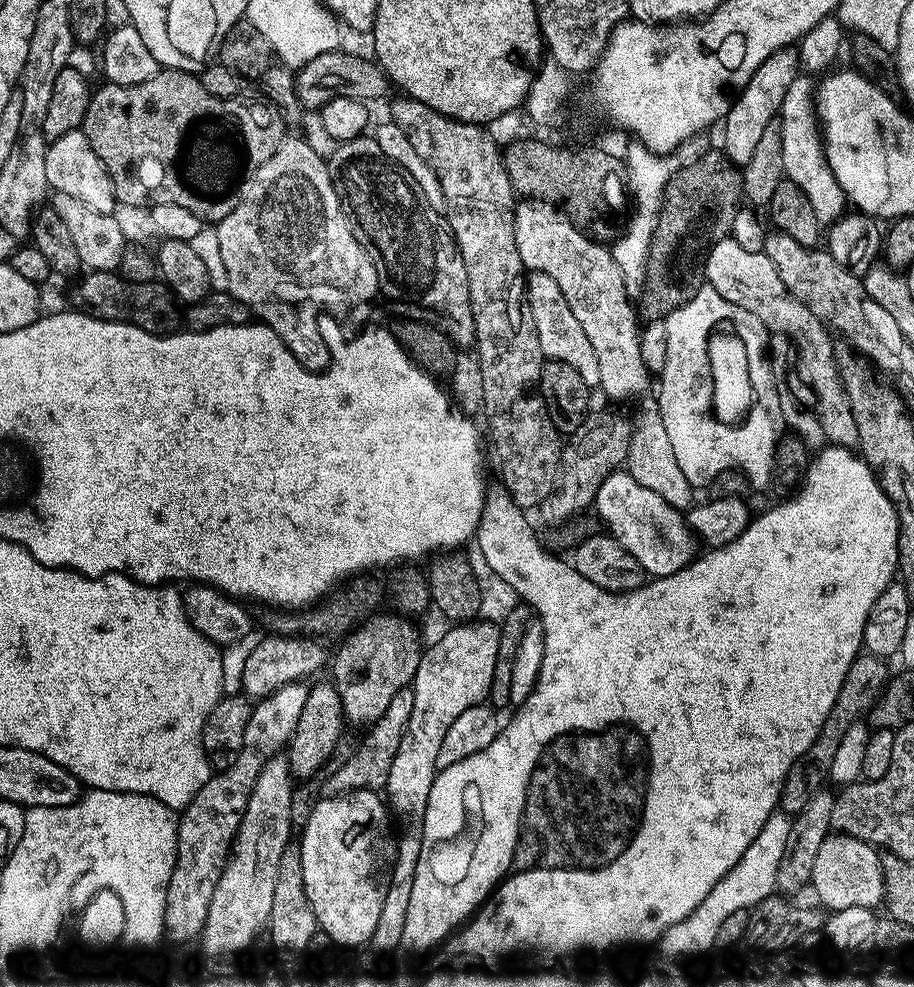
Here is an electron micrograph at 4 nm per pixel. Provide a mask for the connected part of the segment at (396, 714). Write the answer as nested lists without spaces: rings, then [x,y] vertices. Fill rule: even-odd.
[[[411,687],[398,690],[390,706],[386,706],[386,714],[378,718],[376,723],[367,729],[368,737],[360,744],[360,749],[345,764],[340,764],[328,776],[322,790],[324,796],[343,796],[345,792],[363,792],[365,790],[387,789],[390,778],[390,766],[394,766],[394,758],[398,754],[398,746],[402,746],[402,738],[408,729],[410,714],[414,710],[414,694]]]

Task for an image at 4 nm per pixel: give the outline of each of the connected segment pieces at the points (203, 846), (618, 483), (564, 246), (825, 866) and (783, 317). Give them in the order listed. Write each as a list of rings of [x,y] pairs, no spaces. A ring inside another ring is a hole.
[[[295,682],[282,685],[270,693],[252,709],[252,717],[246,726],[246,738],[240,755],[223,769],[221,776],[209,778],[188,805],[179,813],[176,825],[176,865],[168,883],[168,901],[164,911],[164,927],[167,935],[177,936],[180,942],[199,937],[204,929],[206,914],[210,910],[210,898],[222,878],[228,856],[232,852],[232,839],[236,837],[242,814],[256,785],[258,774],[279,750],[287,749],[298,726],[302,708],[306,706],[309,685]]]
[[[627,470],[612,472],[598,486],[595,510],[601,522],[608,527],[605,528],[607,535],[630,550],[649,577],[673,576],[698,555],[698,540],[688,525],[685,513],[670,506],[666,498],[658,498],[654,490],[646,490],[646,486],[642,486],[642,482],[635,480]]]
[[[521,199],[519,203],[515,205],[512,217],[514,218],[514,242],[518,246],[518,254],[520,260],[527,269],[528,272],[541,272],[542,274],[550,274],[550,278],[554,278],[554,282],[558,282],[558,288],[561,290],[563,297],[566,298],[567,304],[573,311],[574,318],[581,323],[582,330],[585,331],[586,338],[590,341],[590,346],[594,349],[594,354],[598,357],[598,374],[600,375],[600,382],[598,385],[599,391],[602,390],[612,400],[632,400],[635,396],[644,396],[648,392],[648,379],[650,379],[650,373],[648,367],[642,362],[641,348],[640,348],[640,322],[637,322],[638,317],[635,305],[632,302],[631,295],[628,294],[625,288],[625,282],[623,274],[620,270],[620,266],[611,252],[611,249],[605,244],[602,245],[598,242],[594,242],[590,237],[586,236],[581,227],[578,227],[571,220],[565,217],[564,213],[559,208],[553,208],[551,204],[543,204],[540,200],[528,200]]]
[[[829,834],[822,842],[814,862],[810,888],[816,891],[817,898],[821,900],[819,903],[832,912],[846,910],[850,906],[879,909],[886,900],[881,853],[864,840],[843,834]]]
[[[725,238],[714,242],[714,246],[704,257],[702,276],[707,287],[718,290],[718,294],[722,294],[726,302],[734,302],[734,306],[742,306],[742,310],[757,316],[769,333],[781,332],[792,339],[792,344],[796,347],[796,360],[800,363],[799,375],[808,382],[816,395],[816,414],[821,420],[827,443],[855,449],[858,445],[858,422],[854,422],[854,410],[850,410],[844,384],[840,381],[838,352],[837,349],[832,349],[829,329],[798,298],[790,294],[790,290],[780,279],[774,262],[763,251],[751,253],[742,249],[732,238]]]

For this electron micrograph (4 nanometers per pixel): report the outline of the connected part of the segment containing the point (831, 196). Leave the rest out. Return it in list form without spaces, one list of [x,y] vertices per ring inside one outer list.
[[[798,74],[786,90],[778,113],[778,127],[782,138],[782,162],[784,175],[795,182],[806,194],[821,225],[835,222],[845,213],[847,196],[838,186],[824,153],[818,114],[814,101],[814,82],[809,75]]]

